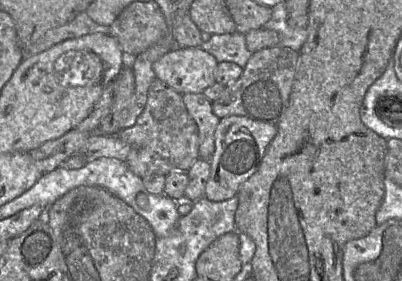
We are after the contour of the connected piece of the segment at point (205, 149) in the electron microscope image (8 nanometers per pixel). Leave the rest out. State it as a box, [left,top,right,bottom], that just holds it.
[183,93,220,160]

